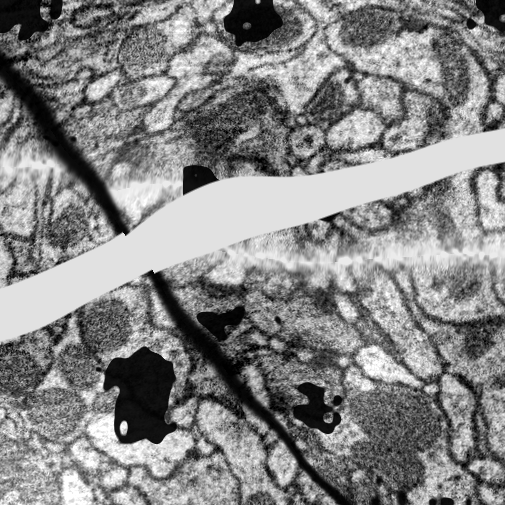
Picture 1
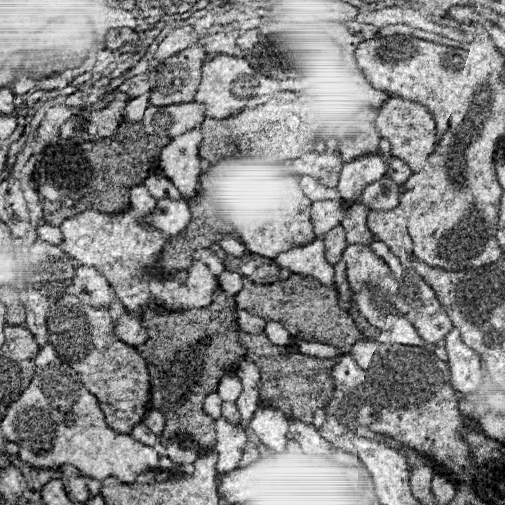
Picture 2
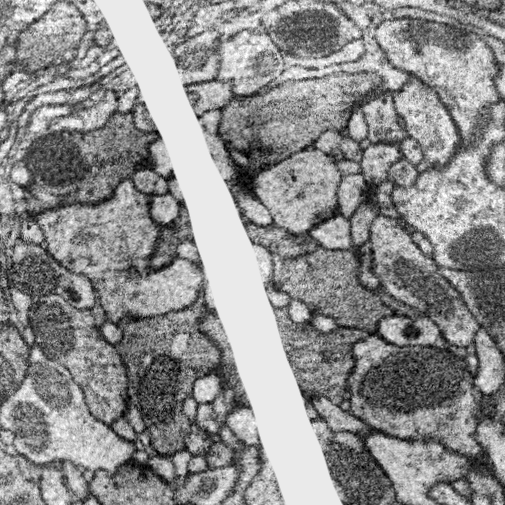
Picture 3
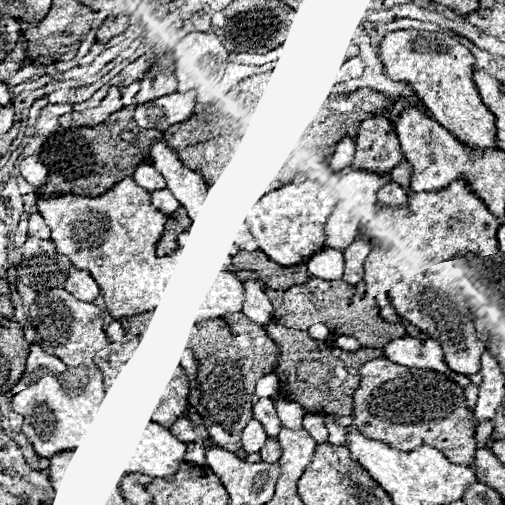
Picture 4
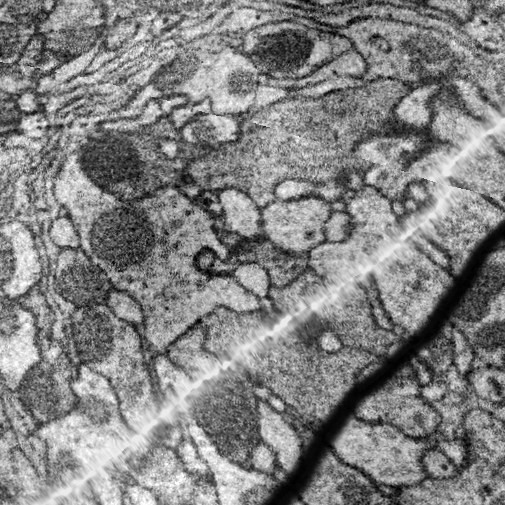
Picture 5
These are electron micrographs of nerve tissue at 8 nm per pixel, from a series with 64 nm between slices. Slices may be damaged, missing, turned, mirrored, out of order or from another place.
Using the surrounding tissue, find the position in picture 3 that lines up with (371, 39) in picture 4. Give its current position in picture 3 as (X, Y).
(379, 24)

